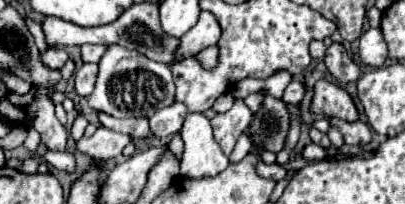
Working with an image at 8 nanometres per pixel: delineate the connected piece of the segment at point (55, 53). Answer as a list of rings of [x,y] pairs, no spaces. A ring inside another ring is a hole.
[[[49,48],[47,52],[41,54],[41,60],[49,68],[61,68],[69,60],[69,54],[65,50],[61,50],[61,48]]]

